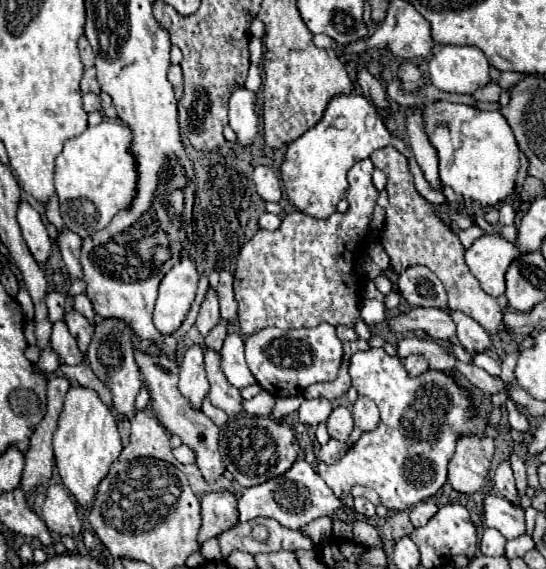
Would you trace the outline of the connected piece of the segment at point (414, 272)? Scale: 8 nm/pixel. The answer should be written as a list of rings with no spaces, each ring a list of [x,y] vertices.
[[[424,265],[408,267],[398,279],[400,295],[412,307],[448,309],[448,297],[442,281]]]

